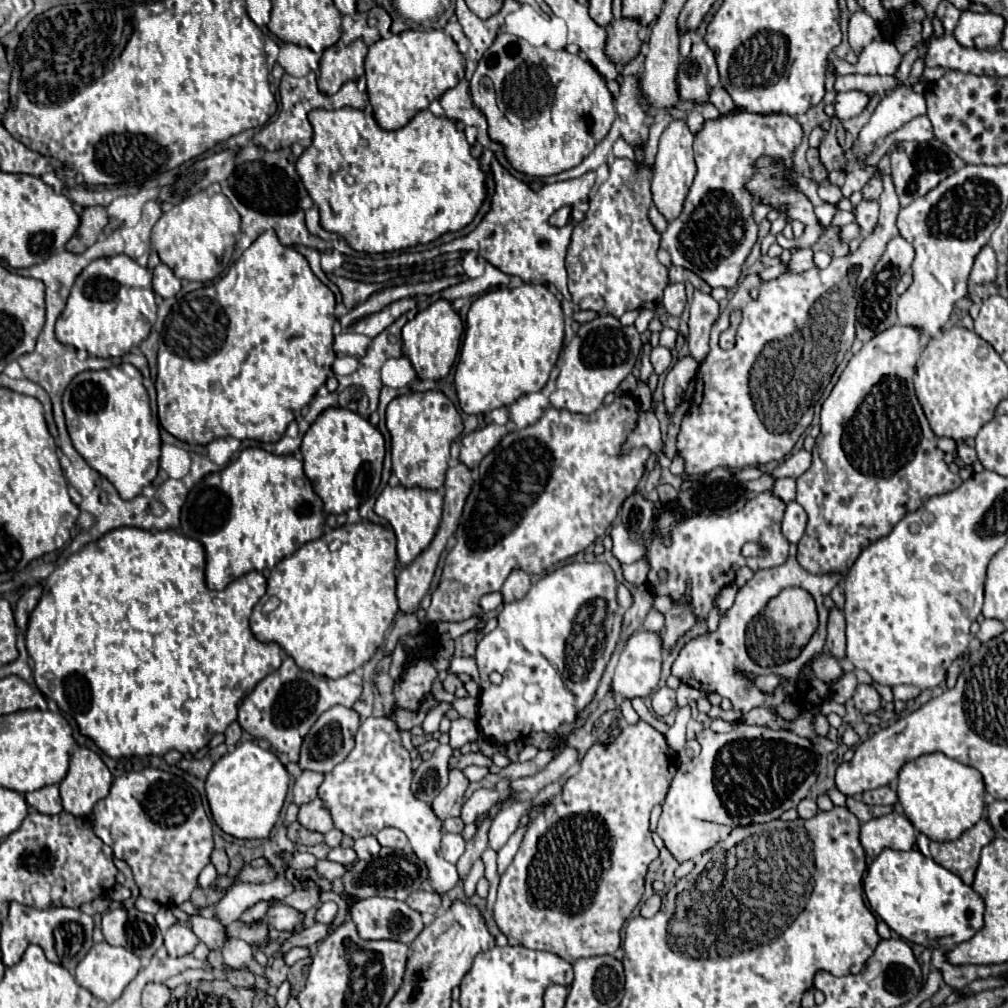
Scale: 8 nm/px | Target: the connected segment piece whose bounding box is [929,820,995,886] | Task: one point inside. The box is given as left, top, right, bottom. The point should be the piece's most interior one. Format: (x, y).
(961, 856)

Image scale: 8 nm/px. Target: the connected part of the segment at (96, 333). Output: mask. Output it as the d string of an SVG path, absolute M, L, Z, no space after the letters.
M119 254L113 258L99 258L91 262L75 280L73 290L69 294L69 304L65 306L63 314L59 316L55 324L57 340L65 346L87 350L89 356L99 358L113 358L113 356L125 356L133 346L139 346L149 332L151 326L157 320L157 304L155 304L155 292L151 288L151 270L139 266L133 258Z

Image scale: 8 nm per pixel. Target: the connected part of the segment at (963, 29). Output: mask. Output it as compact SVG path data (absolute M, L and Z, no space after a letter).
M963 10L953 36L965 48L987 50L999 46L1003 28L1005 28L1005 20L999 14L993 12L979 14L979 12Z

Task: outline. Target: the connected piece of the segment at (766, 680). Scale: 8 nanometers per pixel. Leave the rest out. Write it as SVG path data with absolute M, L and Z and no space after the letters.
M747 674L747 678L749 678L755 686L759 686L759 690L763 690L763 692L767 692L767 694L771 694L771 692L781 684L781 678L779 678L779 676L775 676L775 674L771 674L771 676Z

